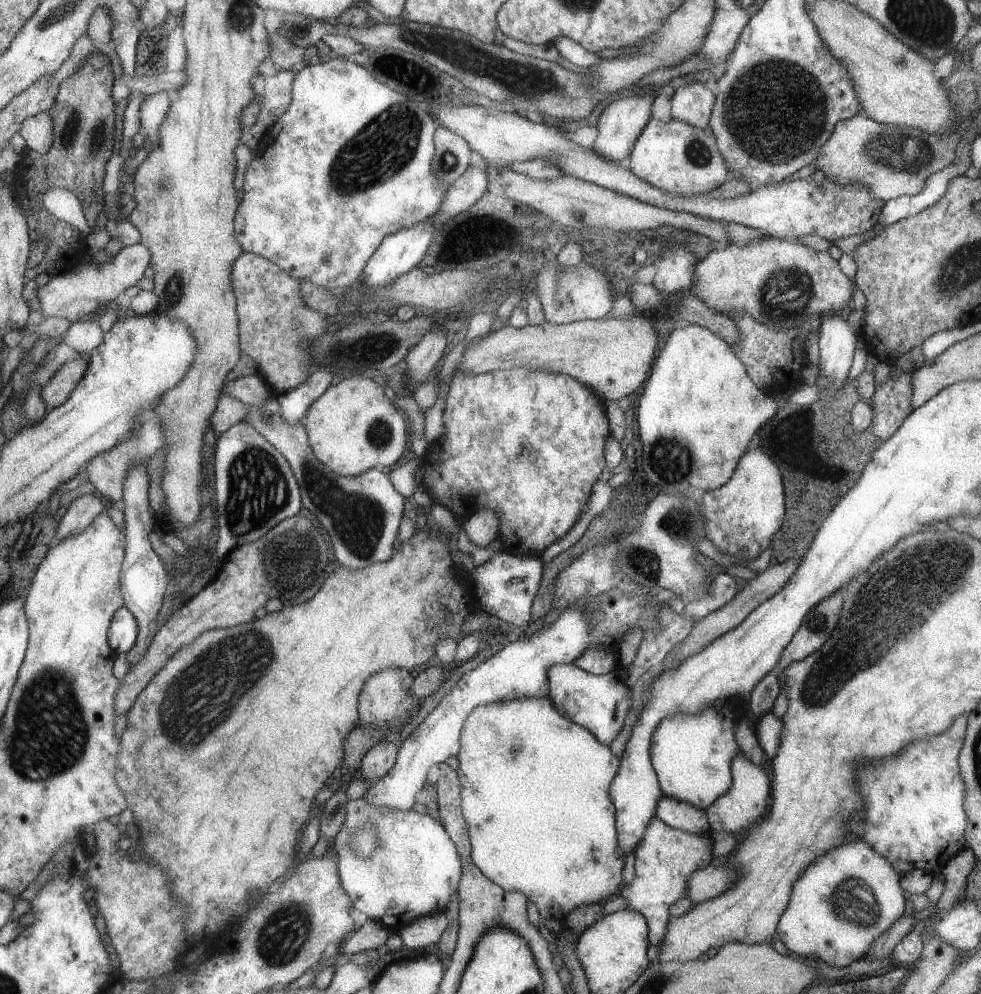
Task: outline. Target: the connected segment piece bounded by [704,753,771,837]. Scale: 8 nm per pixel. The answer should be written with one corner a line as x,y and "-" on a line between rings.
741,753
735,756
735,762
731,762
731,774
735,774
735,782
731,782
731,790
727,790
727,794
724,793
719,797
704,811
704,814
711,830
738,837
741,830
751,828
767,812
769,806
767,792
771,794
771,788
767,774

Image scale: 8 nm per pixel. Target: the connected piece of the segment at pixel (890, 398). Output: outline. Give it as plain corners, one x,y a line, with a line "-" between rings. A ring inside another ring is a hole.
901,371
894,377
888,377
883,384
879,384
877,388
874,388
869,406
872,409
872,422
868,431
882,442
887,441
887,438
898,431
898,427
902,425
913,410
911,372

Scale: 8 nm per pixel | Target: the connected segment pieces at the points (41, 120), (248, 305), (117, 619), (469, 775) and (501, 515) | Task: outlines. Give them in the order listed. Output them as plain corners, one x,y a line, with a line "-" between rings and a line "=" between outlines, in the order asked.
47,111
34,115
32,118
27,118
27,120
23,122
19,133
26,141
27,149
39,152
41,155
49,152
54,144
54,123
=
241,253
231,265
231,286
235,286
238,299
239,344
243,354
259,366
261,376
276,396
306,381
311,371
308,352
326,328
326,317
303,305
298,282
257,254
=
127,605
121,606
109,627
109,644
115,650
116,656
127,655
127,650
135,644
137,638
138,624
=
518,697
504,699
494,703
478,705
471,710
461,729
461,749
456,755
459,761
457,768
458,784
461,787
461,808
470,834
470,856
474,866
497,883
502,890
519,890
537,907
543,919
555,919
563,923
573,908
584,903
597,903
603,896
615,896
621,882
621,868
625,857
618,854
615,844
614,806
609,796
611,780
618,773
618,758
607,745
599,743
586,727
573,723
566,715
559,712
548,697
=
512,367
479,375
455,376
451,380
444,402
441,434
438,439
429,444
428,452
419,458
420,466
423,468
421,485
425,488
425,493
429,499
449,510
449,513
457,521
465,522
475,512
482,509
492,511
499,520
496,537
501,542
503,549
512,556
538,557
551,544
559,541
581,514
583,505
590,496
591,488
600,478
600,473
605,465
604,448
607,436
609,436
609,424
607,424
607,416
601,408
597,393
586,383
570,378
569,375
554,374
553,371
545,371
544,369

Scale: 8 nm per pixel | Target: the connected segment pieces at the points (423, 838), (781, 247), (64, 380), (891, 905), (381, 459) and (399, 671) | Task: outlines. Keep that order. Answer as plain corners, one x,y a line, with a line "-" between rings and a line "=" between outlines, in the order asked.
364,796
355,798
355,800
347,800
340,830
330,841
329,846
334,851
337,858
337,874
342,890
346,892
346,896
350,899
352,907
361,912
361,914
365,914
367,919
399,924
408,916
415,919
434,911
443,912
449,895
458,889
458,881
462,875
461,860
459,860
457,856
457,848
455,848
454,842
449,836
449,832
443,828
441,823
436,822
434,818
428,814
417,814
417,812
413,812
413,810
401,811
400,809
393,809
390,807
378,807
373,803
369,803
=
761,237
756,241
737,245
732,241
720,249
710,251
697,262
694,284
687,289
692,296
701,299
711,309
728,316
735,308
749,313
759,323
773,329
785,329
803,325
813,314
825,316
839,313
851,298
851,282
841,272
837,262
827,252
815,252
799,242
775,237
=
82,355
66,362
61,370
44,385
43,402
48,410
65,404
75,392
77,385
86,376
90,364
=
859,838
846,840
845,844
827,850
825,854
815,858
815,862
811,862
811,866
803,870
803,874
799,874
798,881
791,889
786,912
778,922
777,938
791,954
812,959
812,955
815,955
816,960
822,960
828,966
847,966
854,960
861,960
870,949
870,942
890,929
903,914
905,900
897,873
886,858
881,858
878,852
873,852
=
362,376
331,384
309,406
302,423
318,462
341,477
357,477
375,467
388,469
407,446
407,418
391,406
381,385
375,386
375,380
=
388,667
375,671
366,679
359,694
359,725
373,723
377,729
385,723
391,725
405,724
407,717
414,714
412,708
421,702
419,699
410,696
410,688
413,686
413,673
404,668

